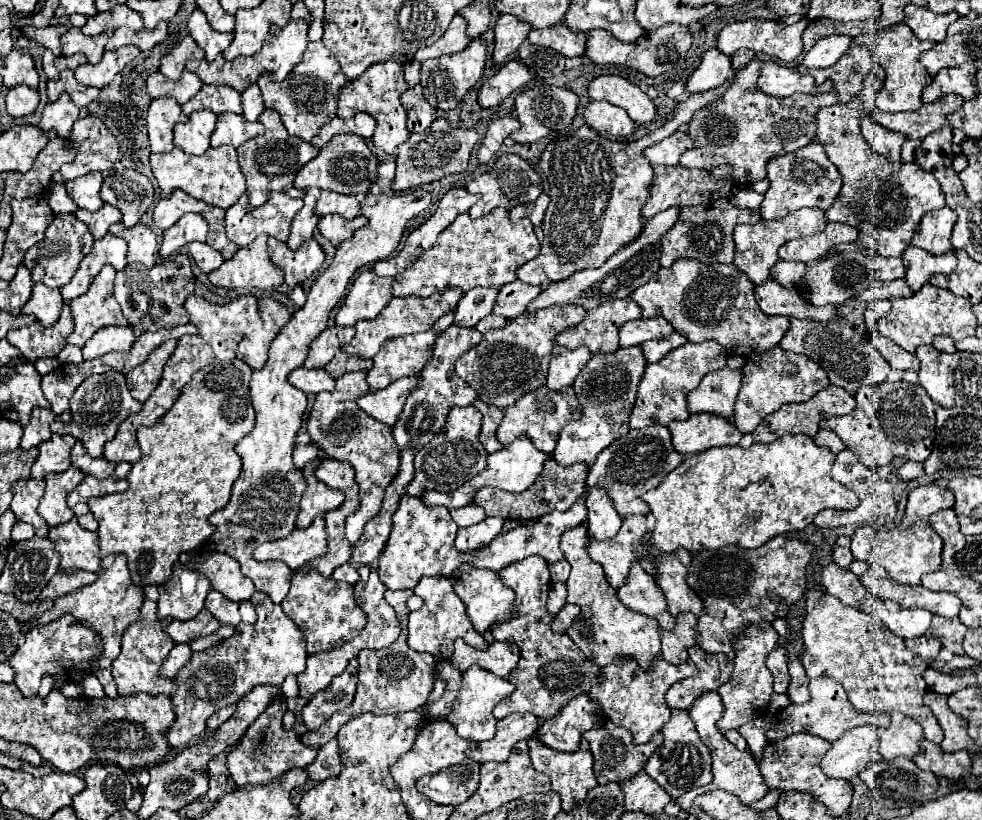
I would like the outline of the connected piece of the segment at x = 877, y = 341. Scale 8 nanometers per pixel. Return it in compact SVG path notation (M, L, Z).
M874 335L872 341L880 349L882 357L890 363L892 369L896 369L896 371L918 371L920 361L916 355L904 351L902 347L898 347L896 343L892 343L890 339L886 339L882 335Z

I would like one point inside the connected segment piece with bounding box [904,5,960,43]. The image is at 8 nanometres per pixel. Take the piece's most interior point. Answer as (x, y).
(926, 25)

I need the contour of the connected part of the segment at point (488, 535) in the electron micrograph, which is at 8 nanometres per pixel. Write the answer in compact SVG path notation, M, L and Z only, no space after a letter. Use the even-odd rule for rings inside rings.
M486 517L484 521L464 527L456 535L456 549L458 551L474 551L486 543L490 543L504 527L506 519L502 517Z

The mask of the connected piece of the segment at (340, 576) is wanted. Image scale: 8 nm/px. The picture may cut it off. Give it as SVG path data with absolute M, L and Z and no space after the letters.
M344 563L344 565L340 565L340 567L332 573L332 579L354 585L354 583L356 583L356 579L358 579L358 573L356 573L356 569L354 569L350 563Z

